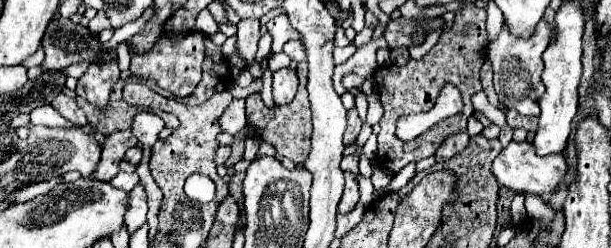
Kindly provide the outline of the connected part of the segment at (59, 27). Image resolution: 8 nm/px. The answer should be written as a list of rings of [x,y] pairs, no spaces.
[[[71,18],[51,20],[41,40],[45,60],[41,66],[28,69],[29,80],[36,80],[45,70],[65,70],[71,64],[97,60],[99,40],[93,40],[87,28],[73,24]]]

